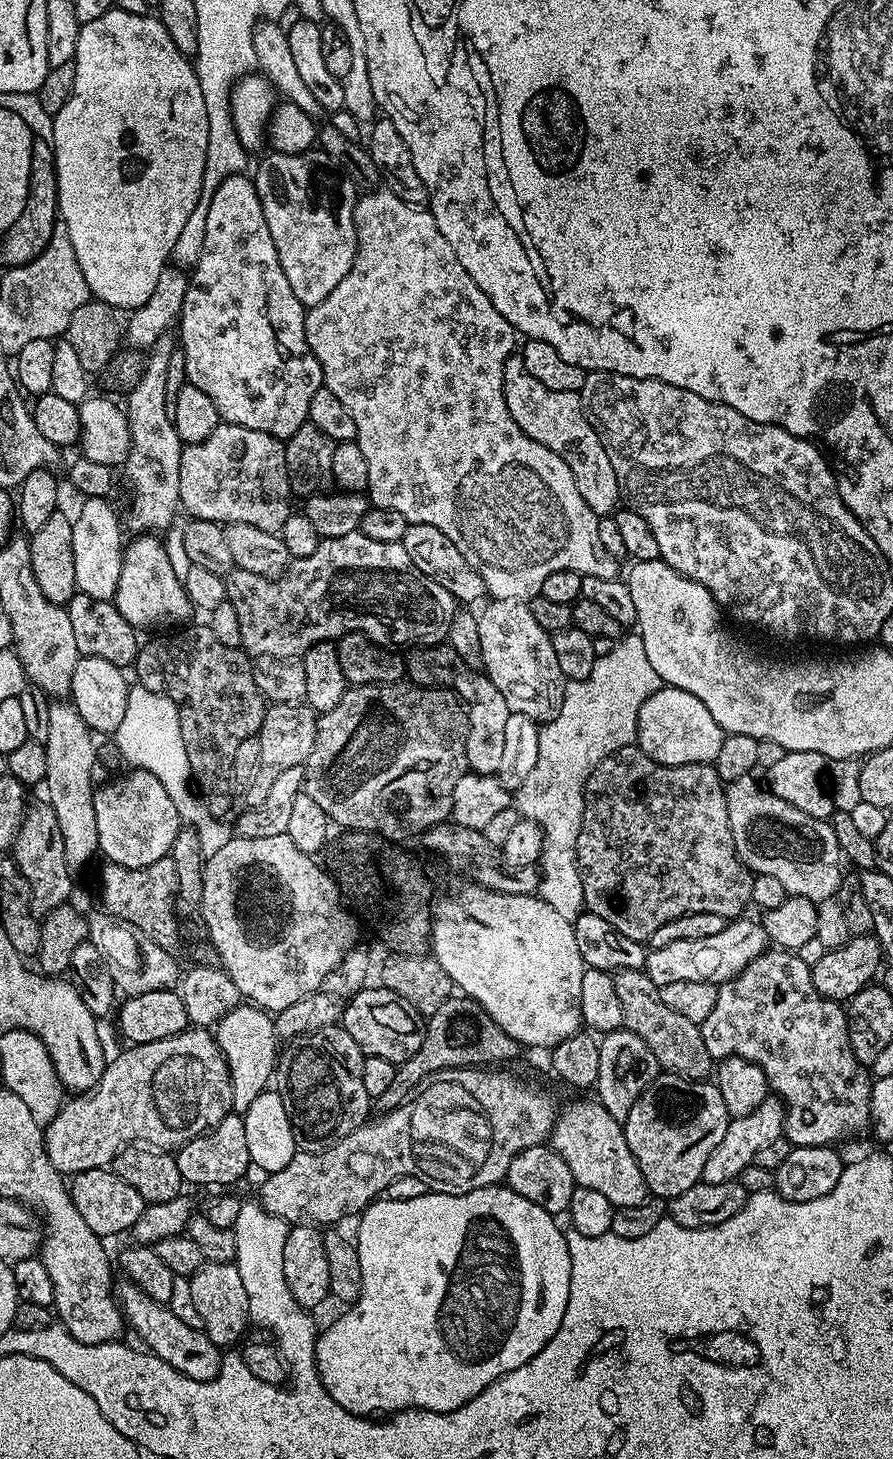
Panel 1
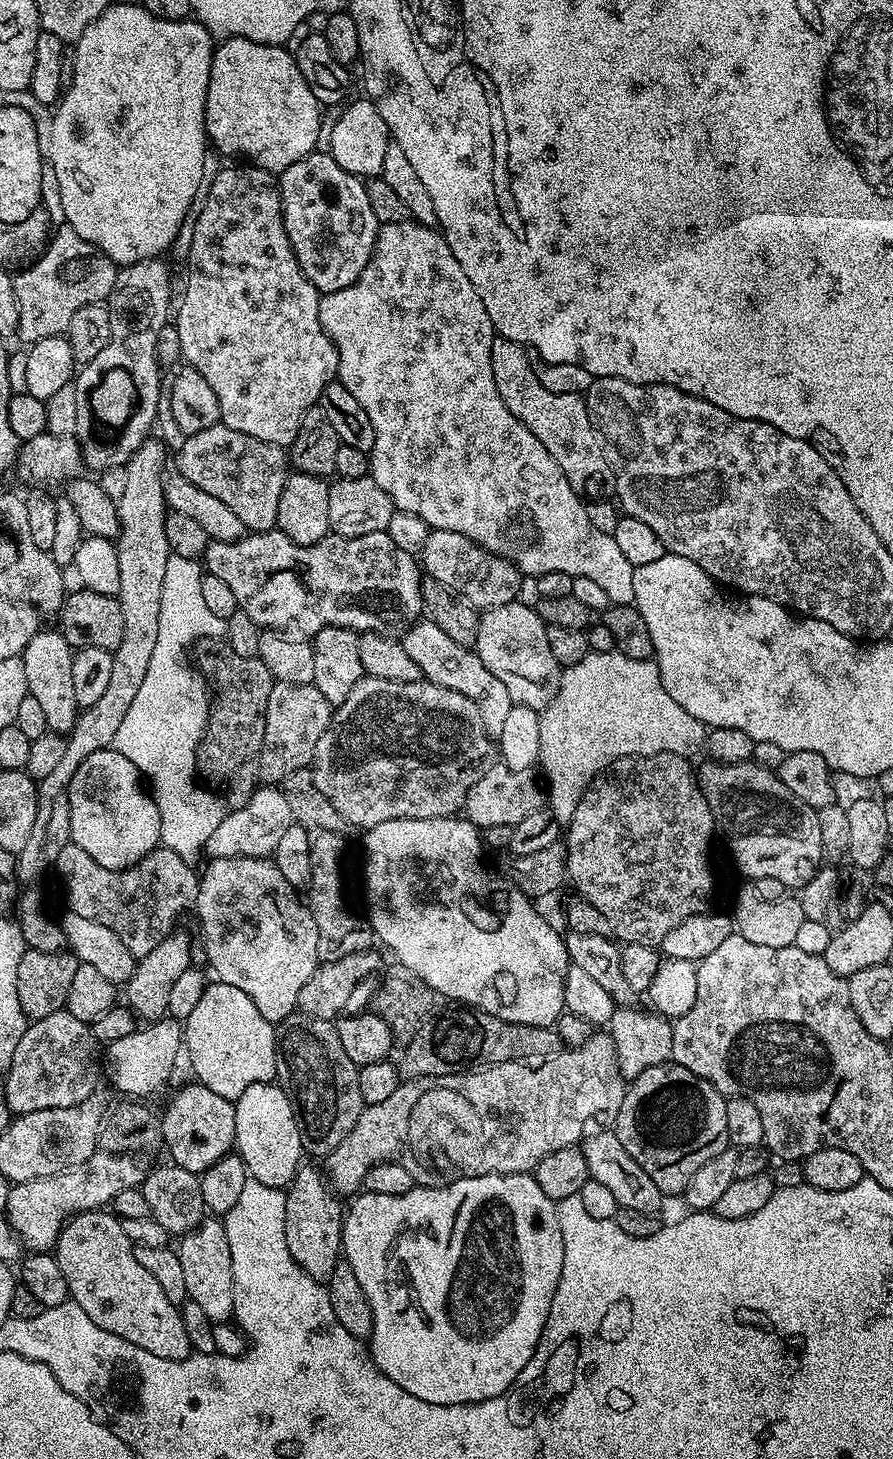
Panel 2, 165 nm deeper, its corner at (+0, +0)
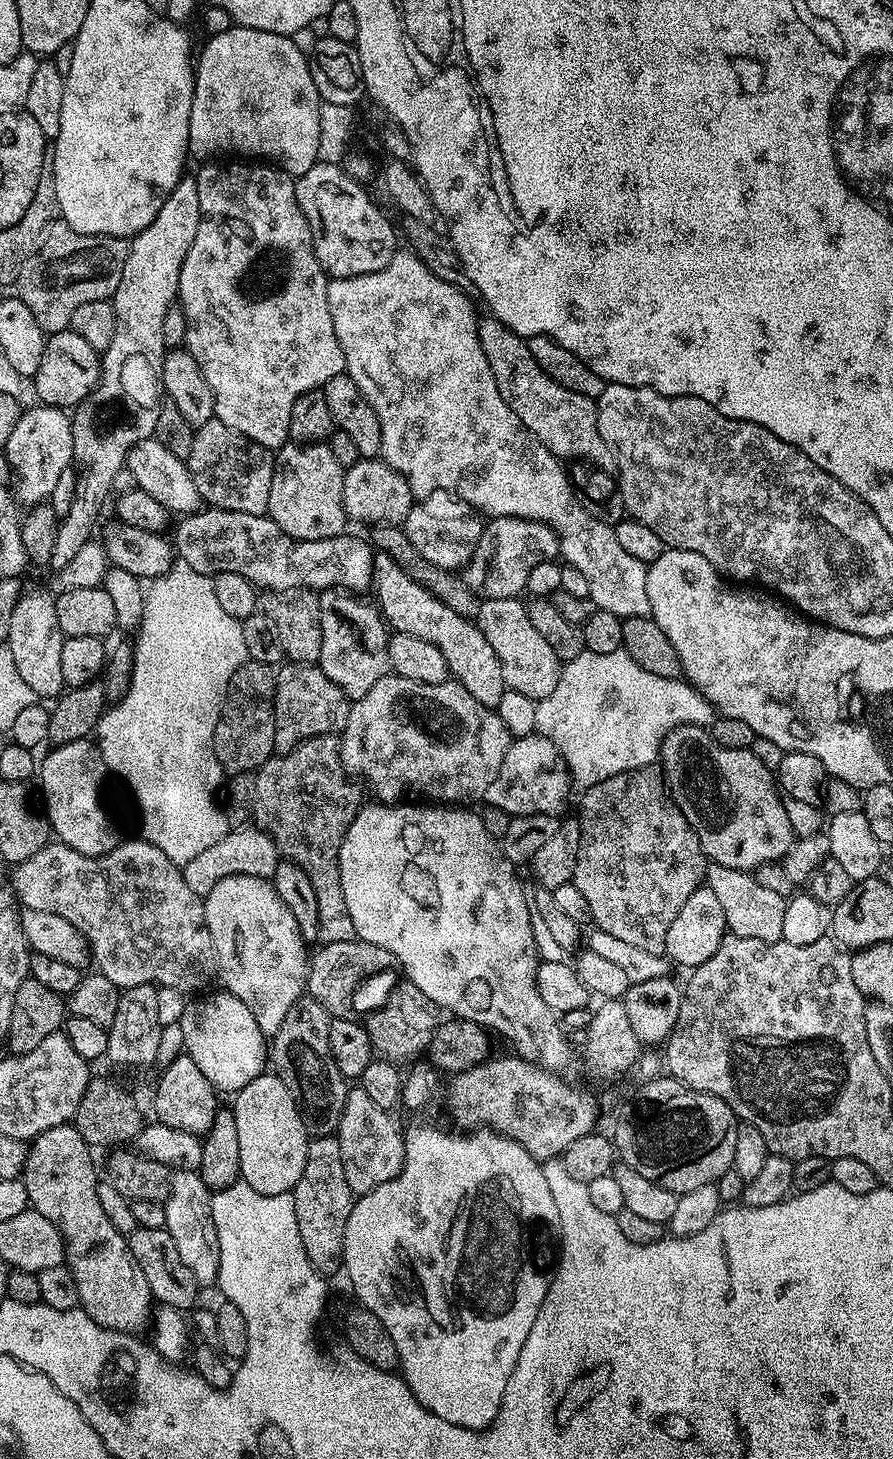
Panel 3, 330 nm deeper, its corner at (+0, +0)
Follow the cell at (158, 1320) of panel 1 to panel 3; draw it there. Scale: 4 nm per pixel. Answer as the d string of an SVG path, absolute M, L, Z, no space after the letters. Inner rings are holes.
M75 1123L54 1126L40 1133L27 1145L28 1156L24 1159L22 1179L26 1186L26 1194L31 1211L42 1214L42 1218L50 1218L64 1239L64 1254L67 1267L74 1274L74 1283L78 1285L79 1307L98 1326L109 1332L125 1334L139 1333L139 1328L147 1329L154 1316L152 1291L146 1282L146 1274L138 1266L138 1262L128 1252L126 1236L114 1228L99 1202L98 1176L96 1164L92 1161L93 1149L82 1138Z

